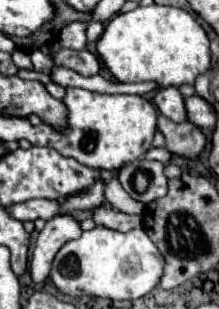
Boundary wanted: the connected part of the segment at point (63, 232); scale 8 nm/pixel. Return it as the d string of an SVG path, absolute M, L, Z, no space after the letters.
M57 215L49 219L45 229L37 235L31 259L31 277L33 281L45 281L51 269L55 253L71 239L81 237L81 223L73 215Z

